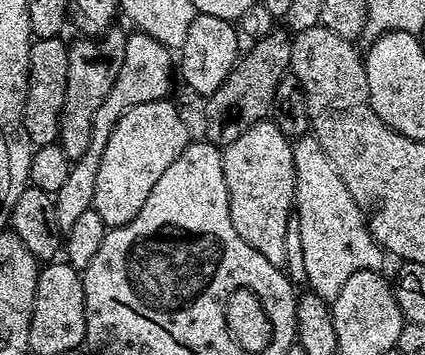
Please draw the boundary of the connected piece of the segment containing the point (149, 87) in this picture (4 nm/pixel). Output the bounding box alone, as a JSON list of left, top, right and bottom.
[52,31,175,230]

